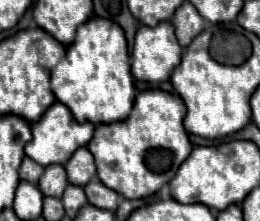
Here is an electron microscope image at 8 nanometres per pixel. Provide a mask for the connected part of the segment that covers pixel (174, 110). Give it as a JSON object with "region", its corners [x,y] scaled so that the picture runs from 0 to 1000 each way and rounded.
{"region":[[[615,403],[538,412],[492,538],[423,566],[369,566],[338,674],[369,719],[377,810],[485,900],[554,900],[592,882],[662,810],[662,792],[677,792],[677,765],[738,683],[700,548],[708,466],[692,466],[685,430]]]}

